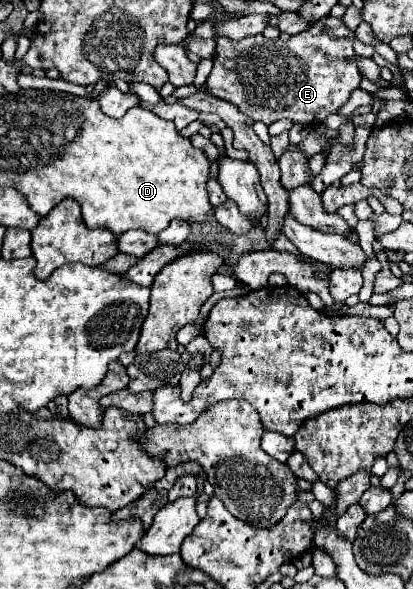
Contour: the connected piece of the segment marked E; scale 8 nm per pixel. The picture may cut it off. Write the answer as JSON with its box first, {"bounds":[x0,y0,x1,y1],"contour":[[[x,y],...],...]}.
{"bounds":[207,18,359,124],"contour":[[[323,18],[317,20],[309,30],[291,36],[285,40],[269,40],[263,34],[245,36],[245,40],[225,40],[217,38],[217,52],[213,56],[215,64],[207,78],[209,94],[235,104],[245,116],[251,120],[259,120],[263,124],[273,124],[281,118],[289,118],[295,124],[321,124],[329,114],[335,114],[351,96],[351,92],[359,86],[359,70],[355,64],[353,50],[355,32],[351,32],[341,18]]]}

